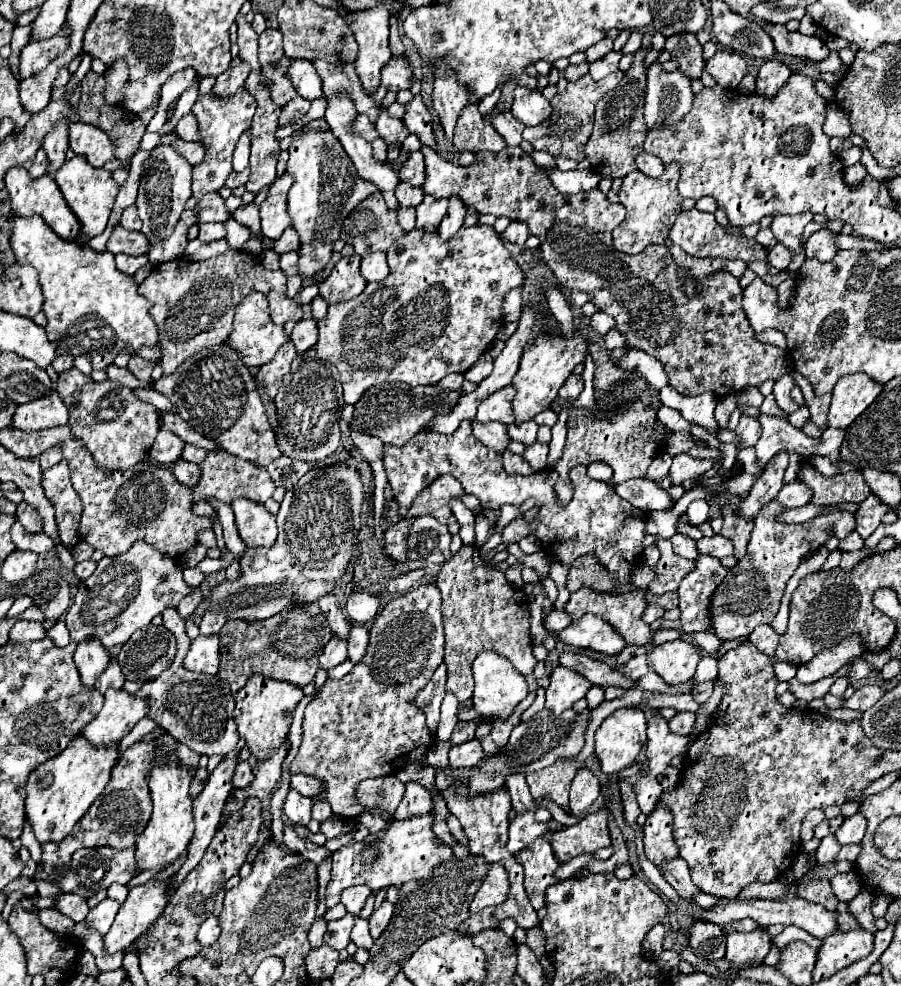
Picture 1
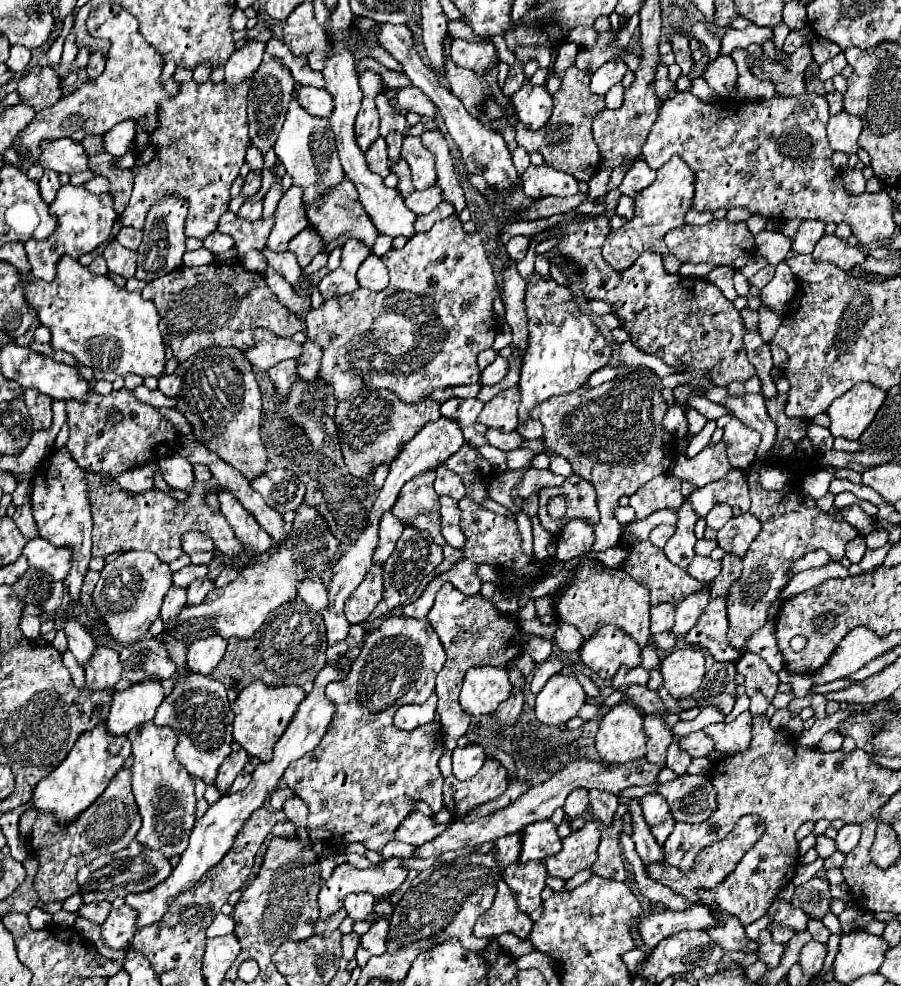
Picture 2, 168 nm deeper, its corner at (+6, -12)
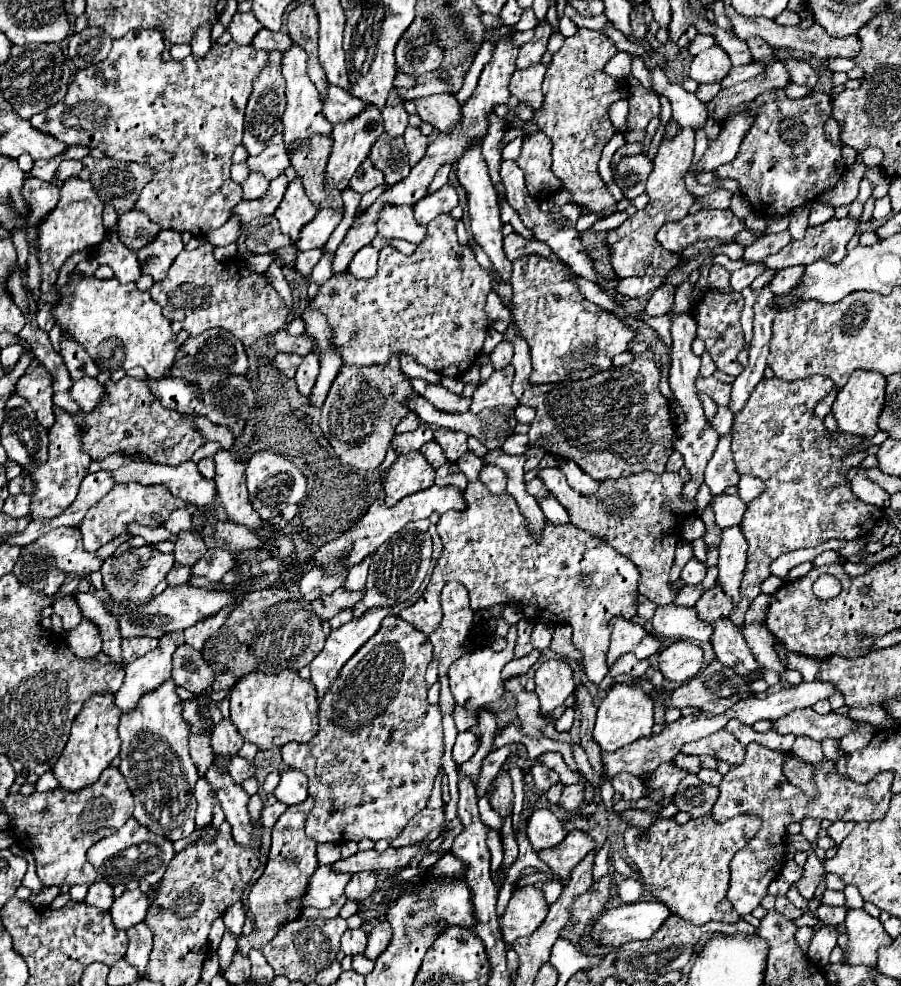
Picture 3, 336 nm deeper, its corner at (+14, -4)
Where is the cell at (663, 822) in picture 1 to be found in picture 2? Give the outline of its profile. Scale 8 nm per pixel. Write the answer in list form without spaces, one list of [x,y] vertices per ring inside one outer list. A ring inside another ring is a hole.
[[[647,794],[639,802],[641,802],[645,820],[647,820],[657,844],[663,844],[675,826],[675,820],[671,816],[671,808],[669,808],[667,800],[661,794]]]

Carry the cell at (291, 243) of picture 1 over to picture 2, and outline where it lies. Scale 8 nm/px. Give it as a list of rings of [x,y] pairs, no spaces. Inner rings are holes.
[[[305,228],[301,234],[297,234],[291,242],[289,242],[289,250],[297,254],[297,260],[301,266],[307,266],[319,252],[323,252],[325,244],[323,238],[319,236],[319,232],[315,228]]]

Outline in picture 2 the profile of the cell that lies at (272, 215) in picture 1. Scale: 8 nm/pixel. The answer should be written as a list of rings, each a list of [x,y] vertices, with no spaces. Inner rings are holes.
[[[291,186],[275,212],[275,226],[267,238],[267,246],[285,252],[291,238],[295,238],[301,230],[309,226],[307,214],[305,214],[305,202],[303,202],[303,190],[299,186]]]

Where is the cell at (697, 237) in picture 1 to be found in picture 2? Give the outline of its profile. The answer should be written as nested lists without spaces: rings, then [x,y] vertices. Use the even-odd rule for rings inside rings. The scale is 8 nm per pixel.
[[[727,218],[713,220],[705,226],[681,226],[675,230],[669,230],[665,236],[665,244],[671,254],[675,254],[681,262],[691,262],[691,264],[701,264],[701,262],[711,262],[711,264],[723,264],[731,268],[743,268],[747,260],[755,254],[755,242],[753,234],[747,230],[745,222],[729,222]]]

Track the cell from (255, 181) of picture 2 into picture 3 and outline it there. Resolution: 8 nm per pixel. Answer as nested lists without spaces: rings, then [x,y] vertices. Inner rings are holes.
[[[269,146],[257,156],[247,158],[247,166],[251,172],[261,172],[267,180],[277,178],[287,166],[289,166],[289,156],[285,156],[285,148],[279,146]]]

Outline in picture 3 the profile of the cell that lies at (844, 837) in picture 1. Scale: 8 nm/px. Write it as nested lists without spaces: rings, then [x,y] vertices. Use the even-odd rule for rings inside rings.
[[[833,822],[833,824],[829,826],[827,834],[829,834],[829,838],[831,838],[835,844],[841,844],[841,842],[845,840],[845,836],[853,830],[853,826],[855,826],[855,822]]]

